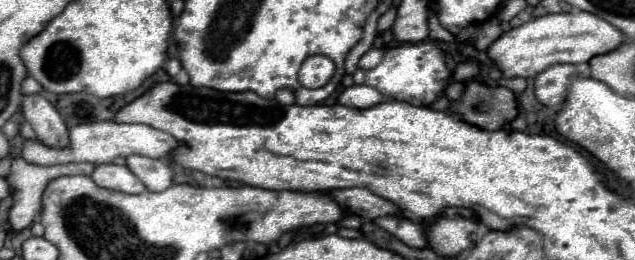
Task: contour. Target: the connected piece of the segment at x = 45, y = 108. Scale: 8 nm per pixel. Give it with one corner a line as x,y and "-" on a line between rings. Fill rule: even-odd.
42,94
24,96
22,114
40,142
46,146
68,146
68,128
56,108

